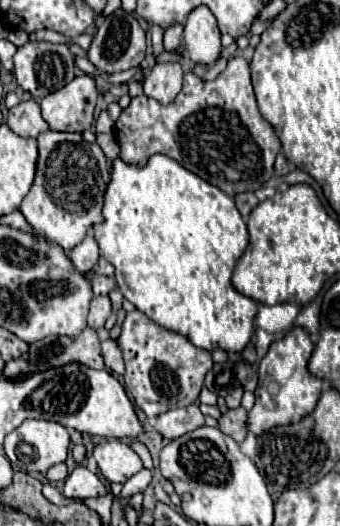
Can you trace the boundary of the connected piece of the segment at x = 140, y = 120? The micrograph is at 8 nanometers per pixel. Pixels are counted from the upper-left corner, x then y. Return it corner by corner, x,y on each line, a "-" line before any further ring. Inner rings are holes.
240,56
230,58
228,68
212,82
202,82
192,72
186,74
182,92
168,106
162,106
160,102
146,96
132,98
130,106
124,108
120,118
116,120
116,140
122,148
120,158
126,164
142,168
150,156
164,154
182,164
186,170
200,176
202,180
218,186
232,198
240,192
248,190
254,192
260,186
264,186
264,182
268,182
270,176
274,174
274,160
276,154
280,152
280,140
276,138
274,128
258,110
250,82
250,64

